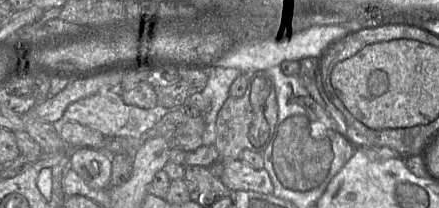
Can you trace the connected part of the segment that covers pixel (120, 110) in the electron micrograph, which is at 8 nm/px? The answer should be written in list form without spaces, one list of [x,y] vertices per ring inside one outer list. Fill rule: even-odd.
[[[118,89],[100,90],[96,94],[80,99],[71,103],[64,112],[63,120],[78,122],[91,129],[97,130],[104,136],[112,137],[124,137],[127,139],[141,139],[143,141],[143,135],[146,134],[154,125],[161,119],[159,109],[164,109],[157,105],[154,109],[143,109],[134,105],[127,105],[121,98],[120,91]]]

